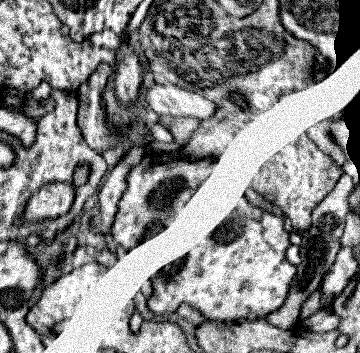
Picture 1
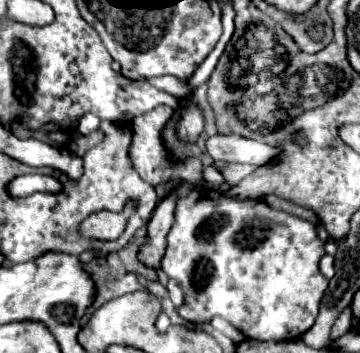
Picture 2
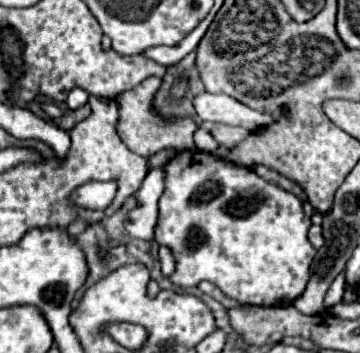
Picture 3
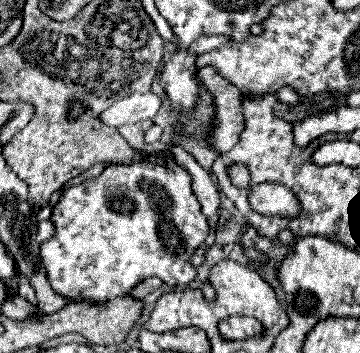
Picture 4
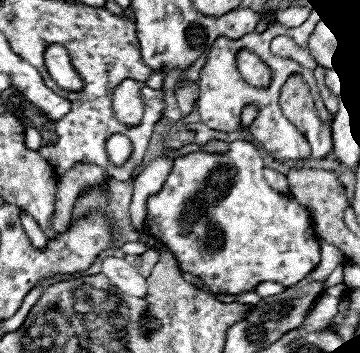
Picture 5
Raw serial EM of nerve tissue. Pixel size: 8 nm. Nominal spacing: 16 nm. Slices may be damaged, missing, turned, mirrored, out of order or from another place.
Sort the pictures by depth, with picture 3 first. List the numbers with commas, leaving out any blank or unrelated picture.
3, 2, 1, 4, 5

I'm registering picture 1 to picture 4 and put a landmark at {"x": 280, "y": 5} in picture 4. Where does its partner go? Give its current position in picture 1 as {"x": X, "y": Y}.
{"x": 46, "y": 2}

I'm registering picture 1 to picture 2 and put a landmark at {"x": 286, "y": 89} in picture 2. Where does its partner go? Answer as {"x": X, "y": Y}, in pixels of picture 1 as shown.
{"x": 215, "y": 50}

